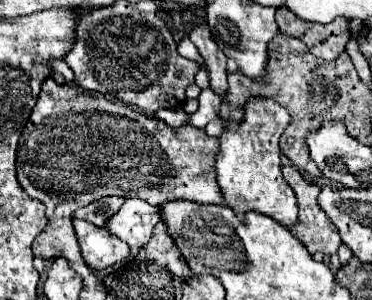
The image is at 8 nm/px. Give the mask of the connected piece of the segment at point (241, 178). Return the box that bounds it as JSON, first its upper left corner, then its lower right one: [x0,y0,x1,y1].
[215,97,297,227]

